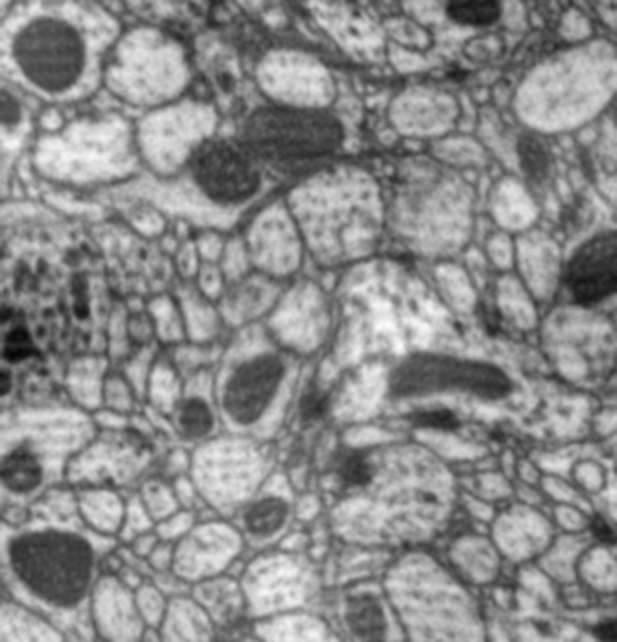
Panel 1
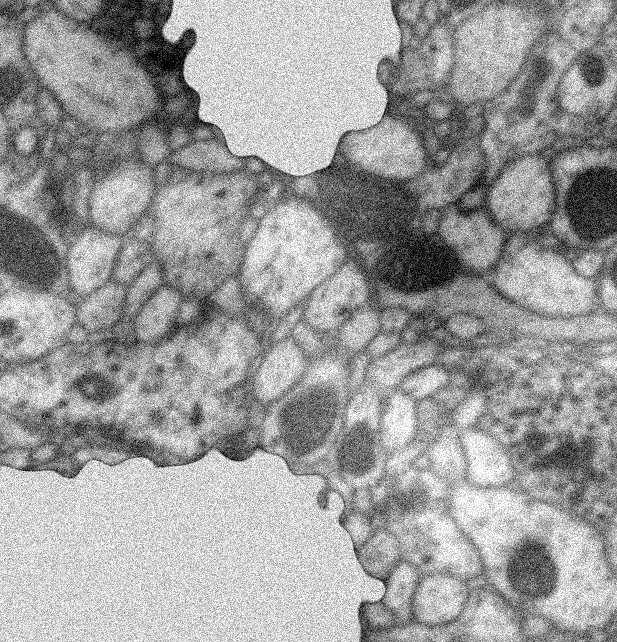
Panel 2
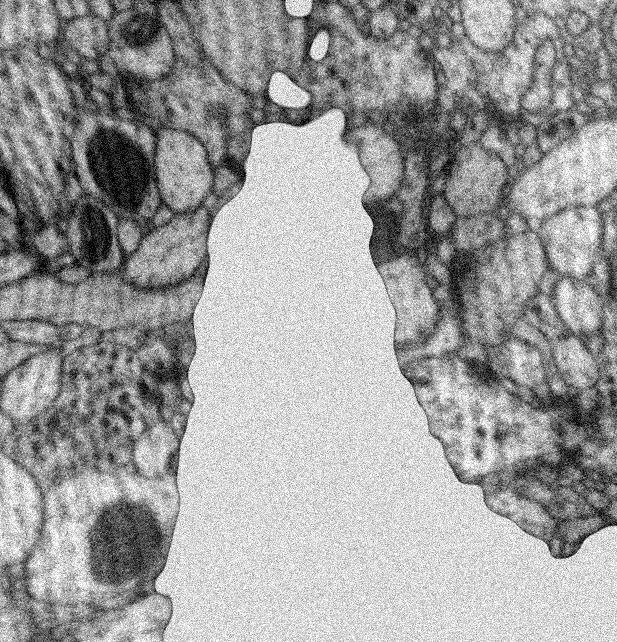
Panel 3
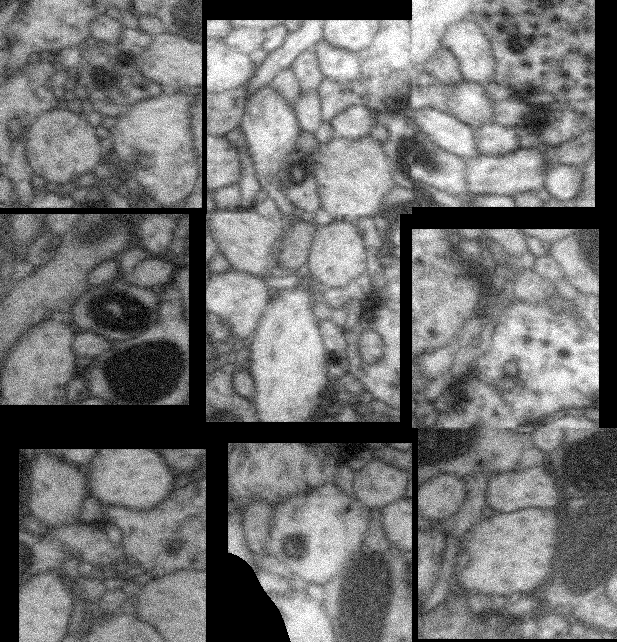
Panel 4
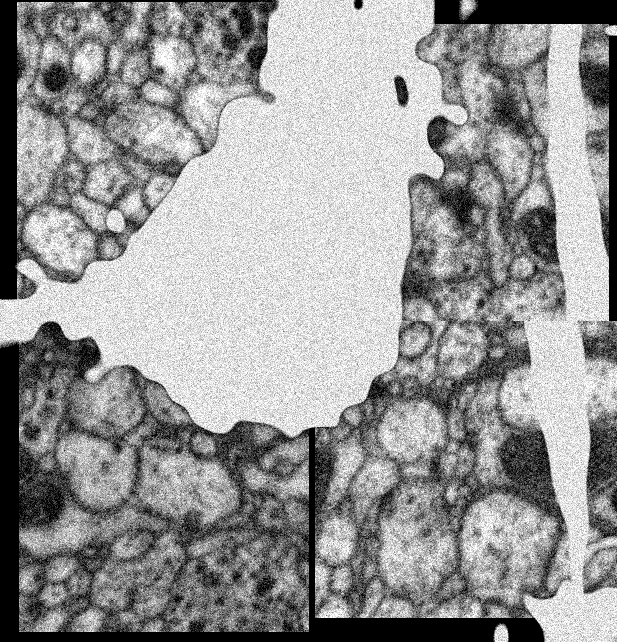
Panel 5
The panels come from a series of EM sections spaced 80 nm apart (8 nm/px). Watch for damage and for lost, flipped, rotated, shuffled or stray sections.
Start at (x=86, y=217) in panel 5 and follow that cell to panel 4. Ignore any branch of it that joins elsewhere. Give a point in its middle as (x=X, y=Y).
(x=307, y=106)

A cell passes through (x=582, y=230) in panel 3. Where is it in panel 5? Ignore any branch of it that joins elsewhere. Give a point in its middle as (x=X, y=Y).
(x=337, y=543)

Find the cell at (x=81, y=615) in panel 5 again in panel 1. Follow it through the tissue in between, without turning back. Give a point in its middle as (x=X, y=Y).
(x=168, y=323)

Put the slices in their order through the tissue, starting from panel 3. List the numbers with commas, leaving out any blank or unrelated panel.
3, 4, 2, 1, 5

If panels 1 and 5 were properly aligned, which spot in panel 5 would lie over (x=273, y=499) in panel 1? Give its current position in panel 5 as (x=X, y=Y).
(x=540, y=211)

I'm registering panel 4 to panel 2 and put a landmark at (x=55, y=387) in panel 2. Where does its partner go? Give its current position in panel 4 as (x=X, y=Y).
(x=288, y=451)

